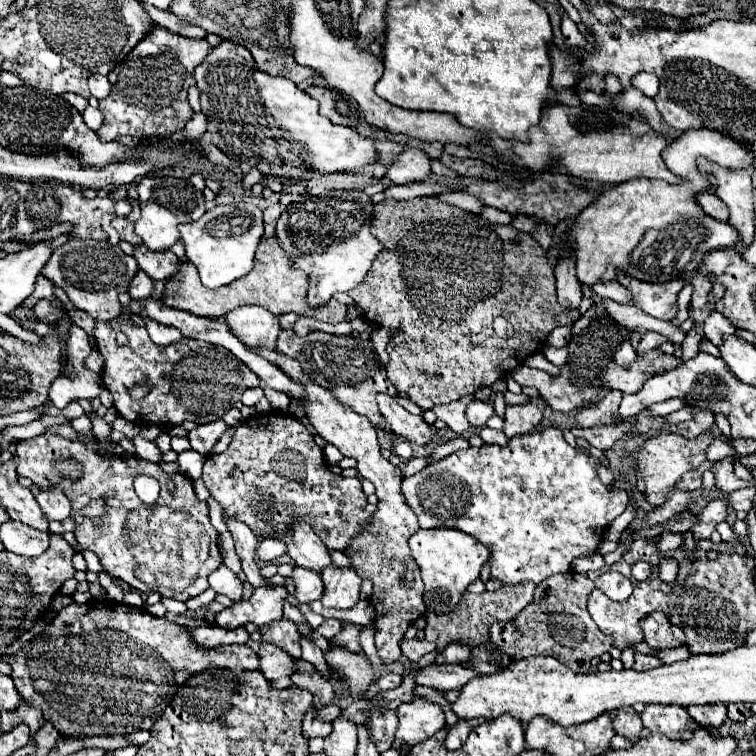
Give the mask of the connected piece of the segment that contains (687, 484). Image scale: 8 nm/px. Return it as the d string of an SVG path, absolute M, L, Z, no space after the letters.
M710 460L702 462L698 468L686 472L686 474L674 484L674 490L684 490L684 492L690 492L690 490L694 492L694 490L698 490L698 488L702 486L702 474L704 474L704 470L710 470L710 468L712 468L712 462L710 462Z

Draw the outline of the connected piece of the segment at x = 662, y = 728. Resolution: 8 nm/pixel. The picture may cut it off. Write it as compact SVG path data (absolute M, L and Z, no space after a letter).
M646 706L640 718L644 728L668 738L688 738L694 730L702 728L682 706Z

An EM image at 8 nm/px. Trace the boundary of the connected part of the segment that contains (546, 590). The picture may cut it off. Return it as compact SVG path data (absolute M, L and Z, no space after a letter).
M566 572L546 578L536 586L530 606L526 606L518 618L490 626L490 642L502 648L512 660L542 654L554 656L558 662L570 666L572 670L586 672L590 668L590 660L602 656L612 646L610 638L598 630L586 610L586 600L592 590L594 582L588 580L586 574Z

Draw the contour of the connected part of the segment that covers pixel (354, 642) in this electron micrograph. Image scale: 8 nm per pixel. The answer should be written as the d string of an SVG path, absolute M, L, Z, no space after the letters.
M350 624L350 626L344 626L344 630L334 638L334 642L336 644L340 644L340 646L344 646L344 648L348 648L348 650L352 650L352 652L362 652L362 646L360 646L360 630L362 630L362 626L354 626L354 624Z

